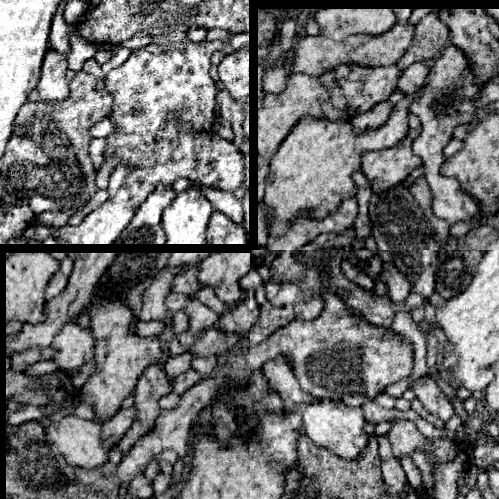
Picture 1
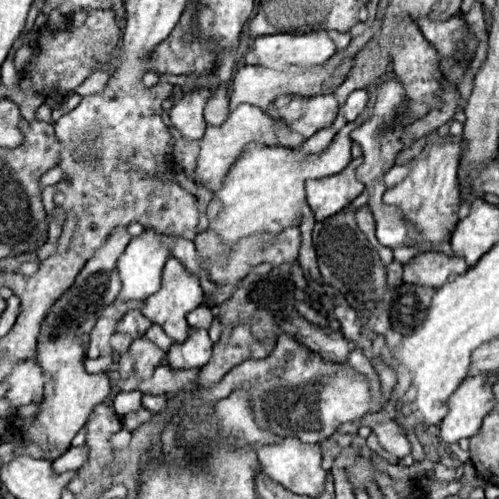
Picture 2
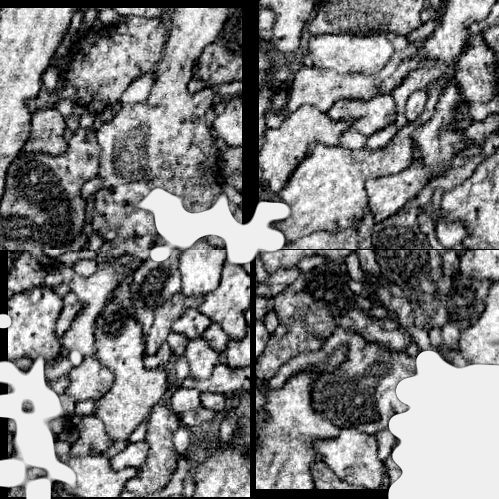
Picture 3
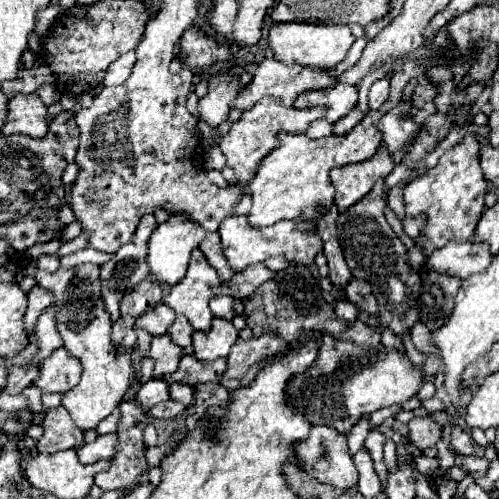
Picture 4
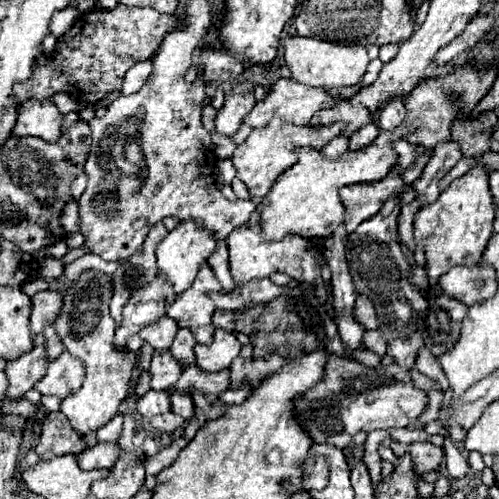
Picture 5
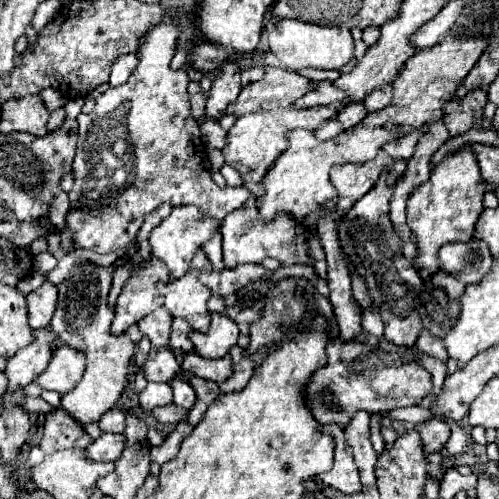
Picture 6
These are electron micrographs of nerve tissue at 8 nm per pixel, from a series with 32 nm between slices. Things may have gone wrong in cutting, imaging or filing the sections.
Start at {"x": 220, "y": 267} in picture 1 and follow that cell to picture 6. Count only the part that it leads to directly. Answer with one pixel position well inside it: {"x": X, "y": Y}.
{"x": 186, "y": 298}

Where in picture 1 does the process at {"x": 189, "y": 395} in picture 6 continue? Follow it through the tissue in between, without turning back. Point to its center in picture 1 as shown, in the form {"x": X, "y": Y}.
{"x": 206, "y": 366}

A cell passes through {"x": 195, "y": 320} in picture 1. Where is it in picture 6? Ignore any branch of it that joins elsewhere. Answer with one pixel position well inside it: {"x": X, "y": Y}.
{"x": 160, "y": 367}

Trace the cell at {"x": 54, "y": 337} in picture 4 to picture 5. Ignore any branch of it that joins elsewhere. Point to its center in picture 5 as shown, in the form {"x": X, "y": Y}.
{"x": 53, "y": 344}

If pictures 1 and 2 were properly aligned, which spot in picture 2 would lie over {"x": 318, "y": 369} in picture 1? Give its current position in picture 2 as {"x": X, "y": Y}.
{"x": 272, "y": 407}

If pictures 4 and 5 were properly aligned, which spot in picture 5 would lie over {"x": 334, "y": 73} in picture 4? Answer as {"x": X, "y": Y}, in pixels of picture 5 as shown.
{"x": 349, "y": 92}

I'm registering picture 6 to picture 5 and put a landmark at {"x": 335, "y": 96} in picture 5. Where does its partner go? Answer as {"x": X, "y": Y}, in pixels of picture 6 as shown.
{"x": 321, "y": 78}

